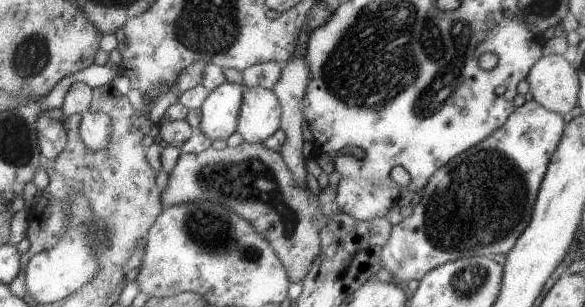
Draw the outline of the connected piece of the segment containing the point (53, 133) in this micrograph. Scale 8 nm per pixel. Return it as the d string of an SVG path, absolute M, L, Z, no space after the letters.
M44 114L36 120L37 142L45 160L54 159L63 151L67 142L65 125Z

